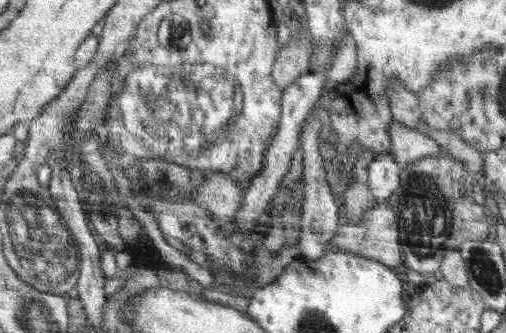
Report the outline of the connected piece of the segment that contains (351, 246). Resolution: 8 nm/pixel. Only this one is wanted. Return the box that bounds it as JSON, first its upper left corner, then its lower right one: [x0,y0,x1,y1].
[329,203,403,267]

